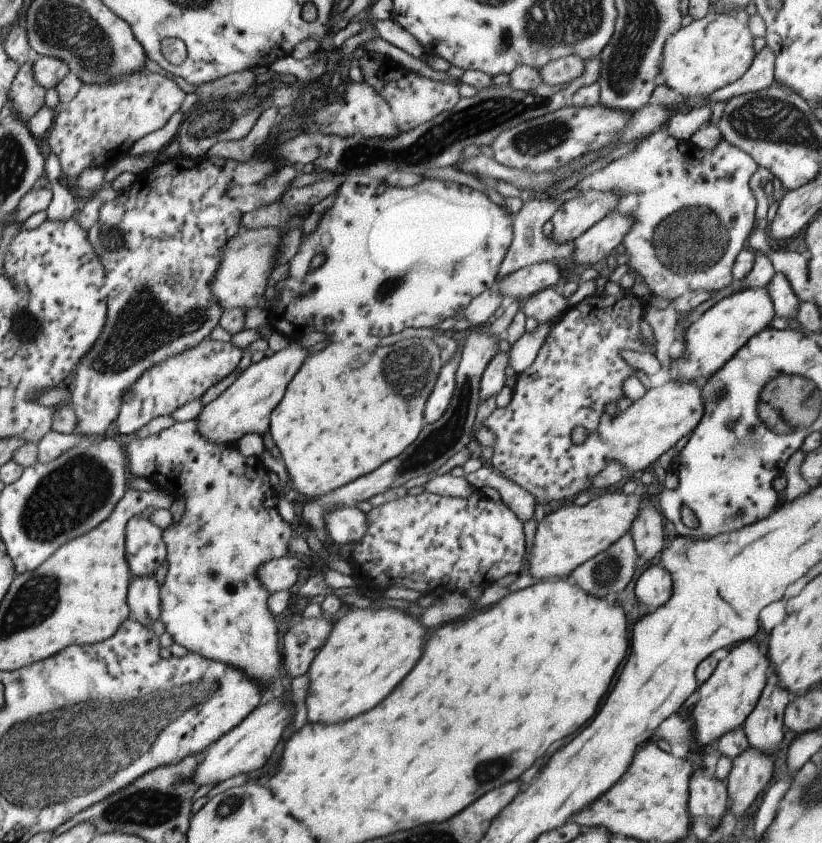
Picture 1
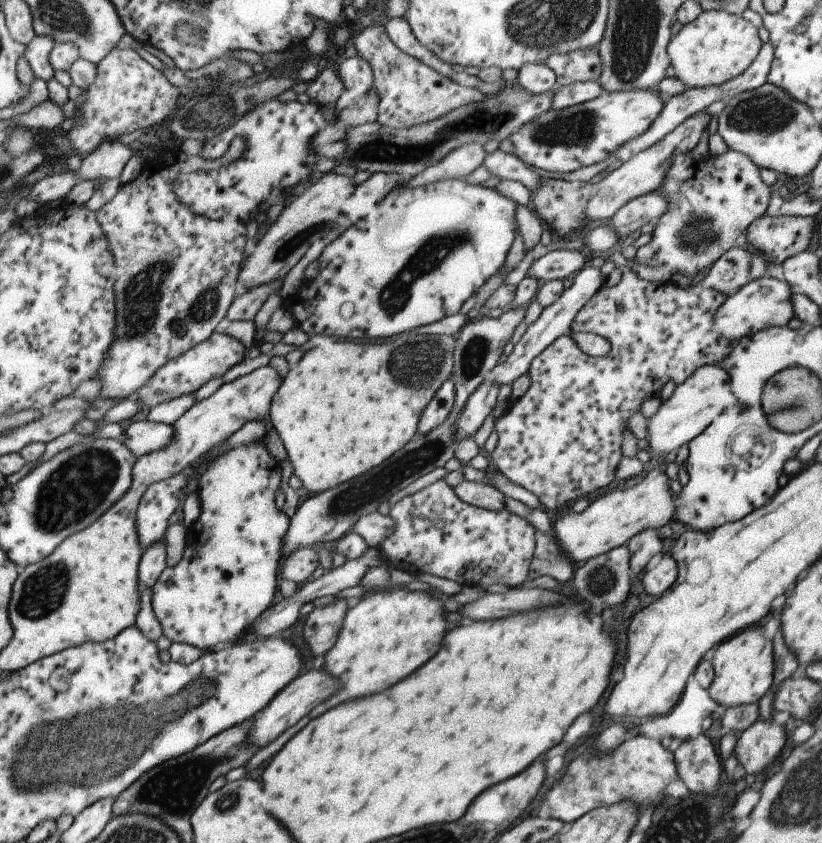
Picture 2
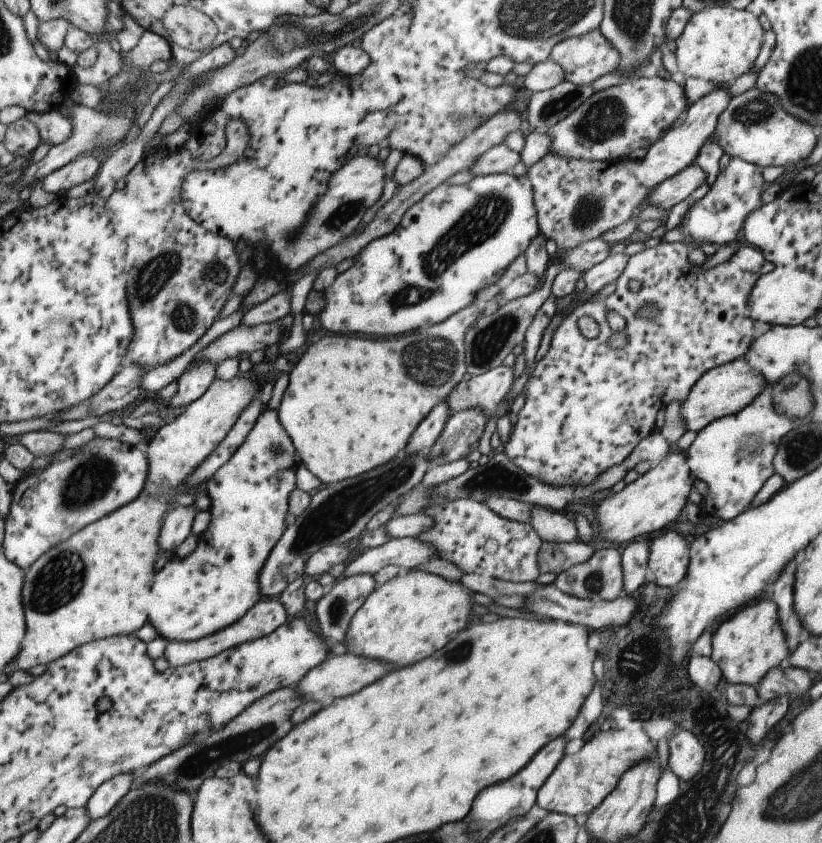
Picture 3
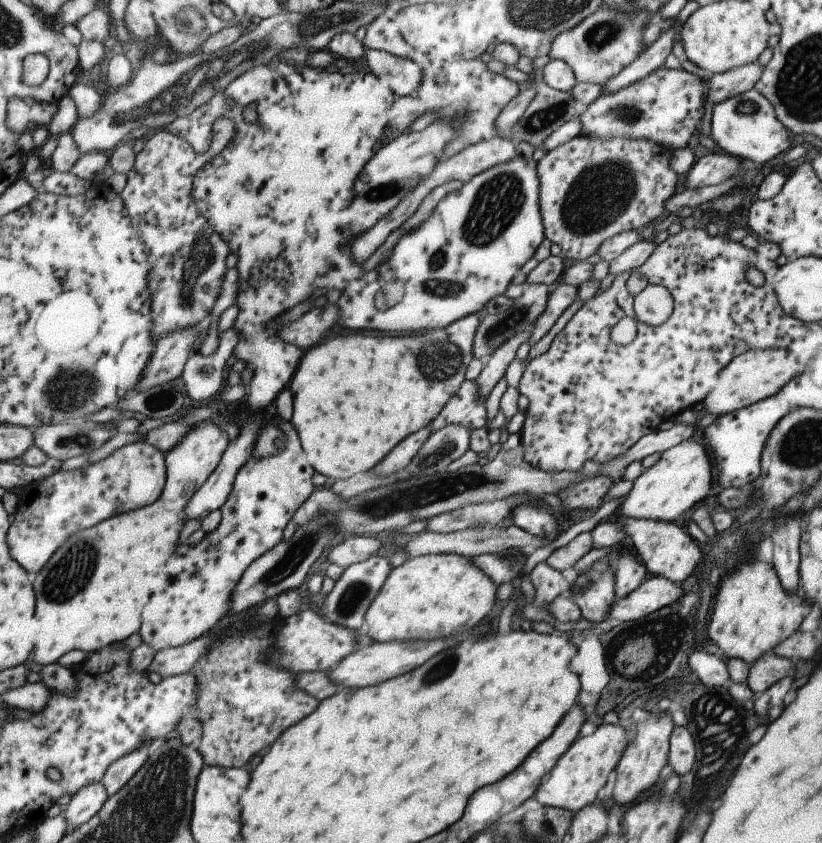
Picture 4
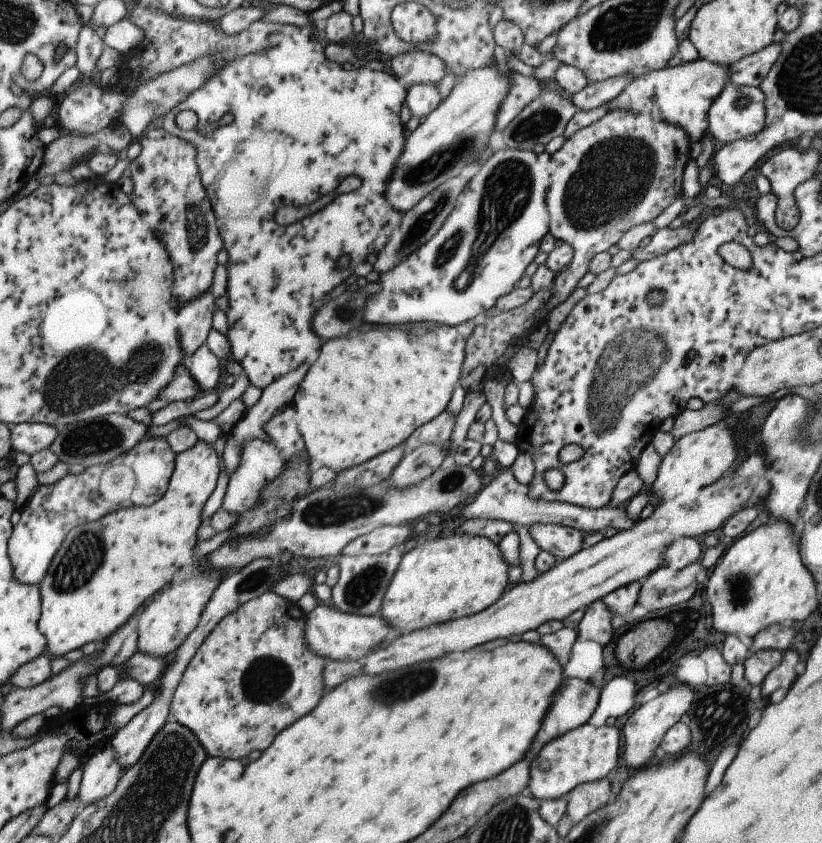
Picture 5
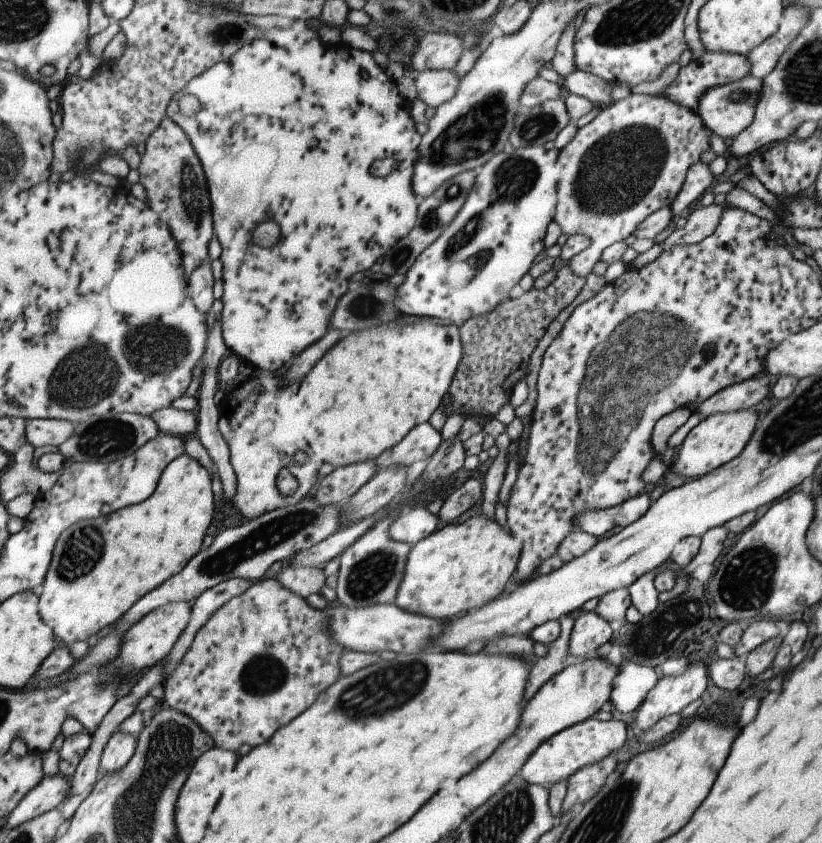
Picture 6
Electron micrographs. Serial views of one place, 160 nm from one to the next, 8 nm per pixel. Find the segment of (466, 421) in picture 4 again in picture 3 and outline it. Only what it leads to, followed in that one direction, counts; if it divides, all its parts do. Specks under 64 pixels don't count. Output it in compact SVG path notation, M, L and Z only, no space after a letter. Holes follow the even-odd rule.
M501 365L469 380L461 381L447 397L447 405L452 410L450 415L473 406L479 408L489 419L495 414L497 403L511 388L514 380L513 368Z

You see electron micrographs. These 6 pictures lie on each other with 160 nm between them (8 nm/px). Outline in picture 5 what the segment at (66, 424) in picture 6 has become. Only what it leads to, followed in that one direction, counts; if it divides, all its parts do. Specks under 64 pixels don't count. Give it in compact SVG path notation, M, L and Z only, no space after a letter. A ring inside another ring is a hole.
M19 423L13 426L13 454L23 452L29 455L49 449L59 434L56 426L45 423Z

